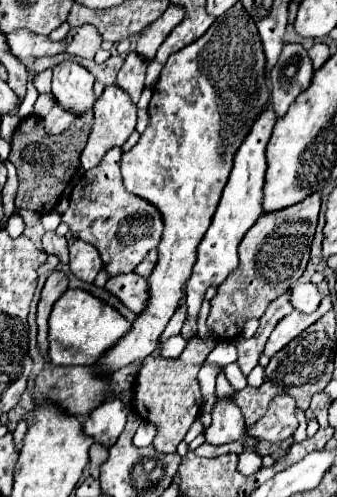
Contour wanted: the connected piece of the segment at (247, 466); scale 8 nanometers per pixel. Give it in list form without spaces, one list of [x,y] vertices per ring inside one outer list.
[[[241,453],[241,455],[239,455],[239,465],[237,465],[237,469],[239,469],[243,475],[255,475],[261,467],[263,467],[263,463],[261,463],[261,457],[259,457],[257,453]]]

